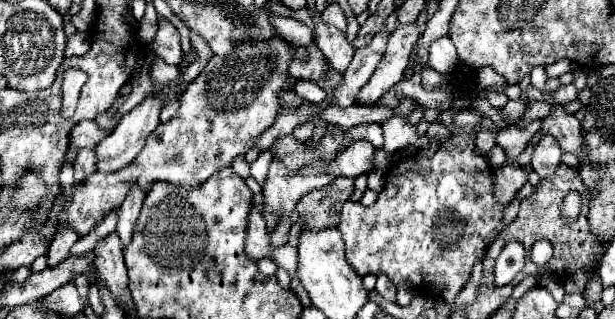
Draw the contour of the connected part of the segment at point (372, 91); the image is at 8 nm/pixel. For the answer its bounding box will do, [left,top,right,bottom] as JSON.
[356,24,418,106]

